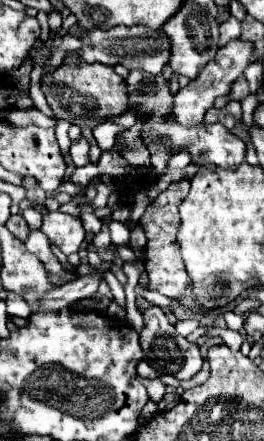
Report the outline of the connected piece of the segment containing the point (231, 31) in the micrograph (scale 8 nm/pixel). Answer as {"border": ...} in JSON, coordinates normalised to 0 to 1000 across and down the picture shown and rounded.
{"border":[[[871,36],[871,45],[856,45],[848,54],[833,54],[833,91],[826,91],[826,104],[848,104],[871,91],[894,91],[902,82],[909,82],[909,50],[886,36]]]}

